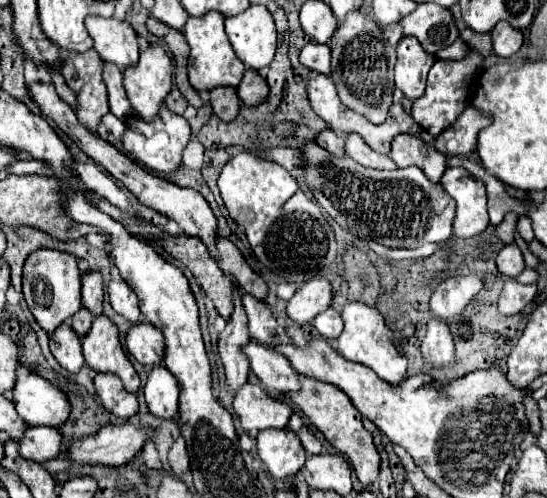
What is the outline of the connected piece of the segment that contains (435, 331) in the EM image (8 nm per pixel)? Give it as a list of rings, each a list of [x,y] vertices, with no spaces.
[[[431,318],[427,324],[427,334],[421,344],[423,358],[435,368],[449,366],[455,360],[455,346],[447,324],[441,318]]]

